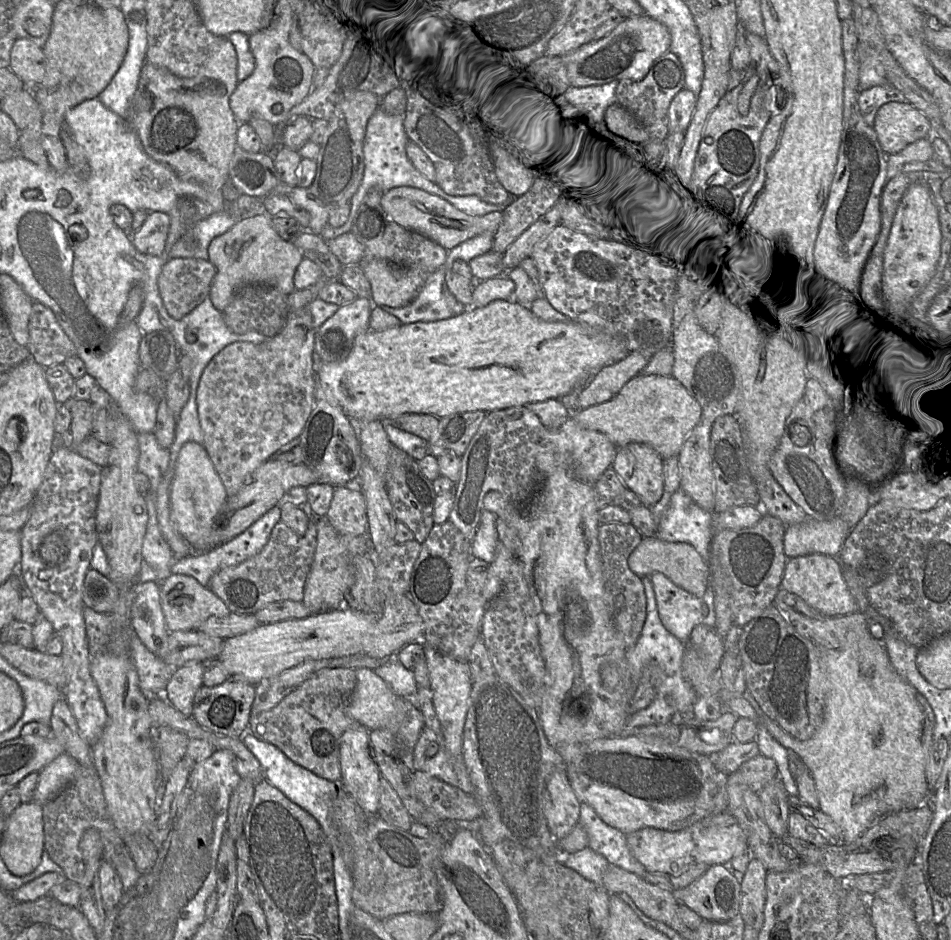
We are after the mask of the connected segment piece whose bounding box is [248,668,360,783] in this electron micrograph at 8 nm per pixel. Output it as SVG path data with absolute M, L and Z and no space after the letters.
M354 668L323 669L293 690L273 709L251 715L248 730L258 740L274 745L295 764L318 777L340 783L341 737L352 725L360 724L347 711L356 683Z

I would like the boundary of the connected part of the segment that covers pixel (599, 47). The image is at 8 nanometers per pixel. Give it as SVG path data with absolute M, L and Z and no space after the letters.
M646 16L624 19L612 32L592 41L559 59L574 91L621 80L639 81L648 73L653 62L670 51L671 37L665 25Z

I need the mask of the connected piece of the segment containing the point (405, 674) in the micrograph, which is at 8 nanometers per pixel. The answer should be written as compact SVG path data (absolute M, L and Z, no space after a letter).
M389 656L374 671L399 696L410 697L417 693L418 684L413 671L405 668L394 656Z

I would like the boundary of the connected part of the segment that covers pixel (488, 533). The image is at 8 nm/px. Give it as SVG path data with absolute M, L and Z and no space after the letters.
M483 510L474 540L472 542L473 558L480 558L488 563L495 559L496 547L499 541L497 532L497 515Z

